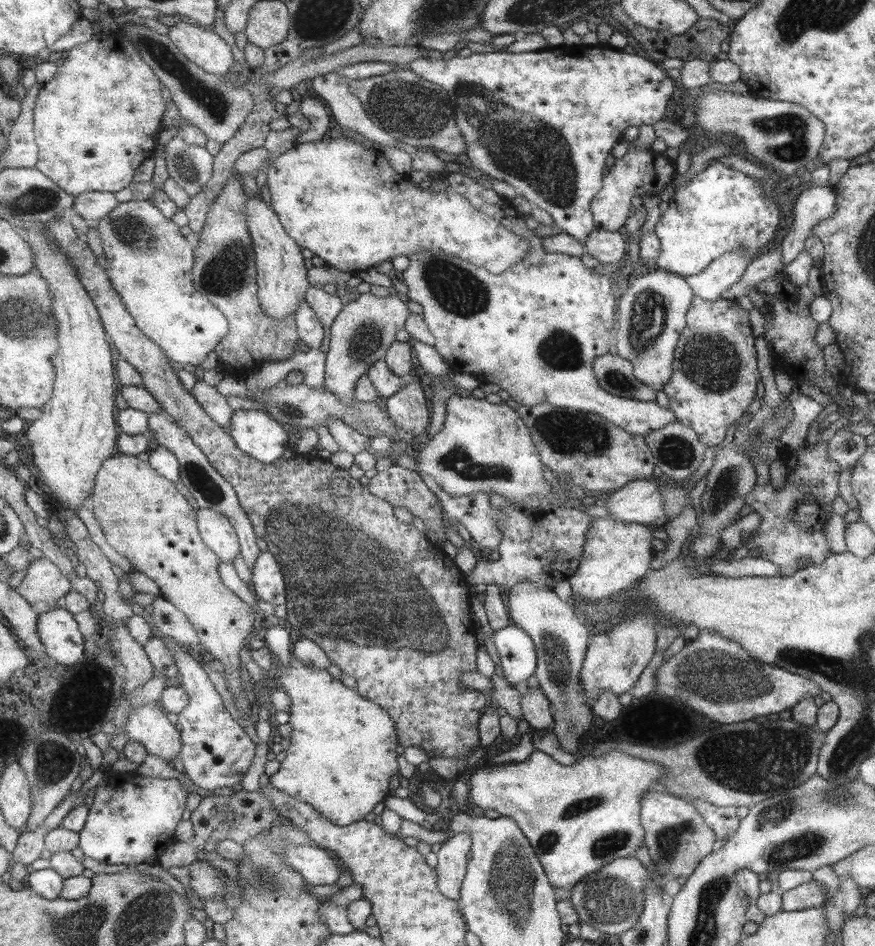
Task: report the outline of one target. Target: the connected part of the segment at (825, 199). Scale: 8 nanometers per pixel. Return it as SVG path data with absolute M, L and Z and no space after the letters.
M812 185L802 191L793 206L793 220L783 236L781 244L781 264L786 266L804 250L803 241L809 237L811 229L835 213L835 192L828 186Z

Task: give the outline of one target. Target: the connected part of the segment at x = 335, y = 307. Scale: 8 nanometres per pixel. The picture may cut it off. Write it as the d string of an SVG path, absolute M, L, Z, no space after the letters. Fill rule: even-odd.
M314 286L308 291L306 301L321 319L323 330L325 330L325 340L323 340L323 346L321 346L321 351L324 354L329 351L331 328L345 307L341 302L341 297L341 291L329 294L325 290L317 289Z

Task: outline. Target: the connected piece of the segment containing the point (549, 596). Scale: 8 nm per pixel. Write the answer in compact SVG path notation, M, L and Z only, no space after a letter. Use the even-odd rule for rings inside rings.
M521 581L514 584L507 596L507 610L513 625L523 629L532 640L536 650L536 668L533 676L539 689L554 712L551 713L552 732L563 751L572 756L578 753L579 736L589 730L594 716L591 713L581 685L579 672L582 660L589 646L591 627L571 608L569 602L560 600L551 587L538 585L533 581Z

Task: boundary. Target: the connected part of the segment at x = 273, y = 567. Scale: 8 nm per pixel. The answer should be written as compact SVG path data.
M262 552L252 571L252 584L257 600L275 605L287 604L287 583L283 569L272 552Z

